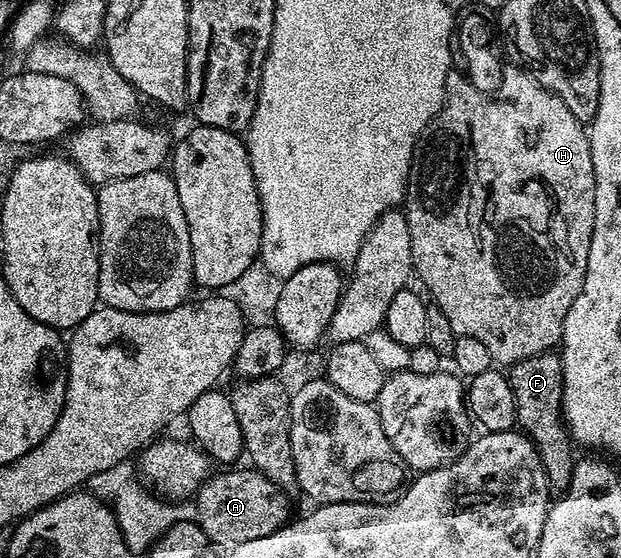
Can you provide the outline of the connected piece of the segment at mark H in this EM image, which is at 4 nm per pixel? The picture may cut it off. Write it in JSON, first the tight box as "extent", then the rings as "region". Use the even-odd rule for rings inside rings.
{"extent":[402,71,594,367],"region":[[[453,71],[446,75],[444,106],[436,112],[436,117],[420,134],[415,149],[412,150],[412,166],[408,172],[407,200],[402,212],[408,220],[410,247],[412,248],[412,268],[415,276],[420,276],[424,284],[423,292],[430,301],[442,309],[446,323],[456,332],[457,337],[473,337],[490,351],[493,362],[500,367],[511,367],[519,361],[555,350],[564,334],[564,320],[578,293],[582,291],[586,279],[587,256],[590,255],[590,239],[594,235],[594,159],[590,155],[588,129],[570,112],[570,107],[558,99],[546,87],[536,82],[531,72],[507,74],[502,91],[482,93],[474,87],[463,72]]]}

